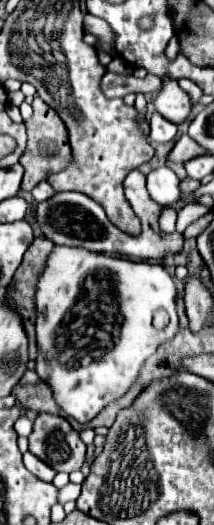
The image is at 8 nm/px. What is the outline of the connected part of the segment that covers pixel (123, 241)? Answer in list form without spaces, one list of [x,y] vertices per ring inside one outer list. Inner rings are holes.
[[[130,171],[123,183],[124,194],[128,203],[132,205],[136,217],[142,223],[140,235],[128,235],[120,231],[110,219],[106,217],[104,209],[90,197],[84,197],[78,191],[66,191],[66,193],[56,193],[52,199],[44,201],[38,205],[36,211],[36,221],[40,223],[40,229],[44,235],[54,241],[56,245],[68,245],[68,247],[82,247],[88,251],[96,253],[106,253],[106,255],[124,255],[124,257],[136,257],[136,259],[164,259],[172,257],[182,249],[182,235],[172,233],[166,235],[158,227],[158,215],[162,207],[154,203],[146,191],[146,177],[140,171]]]

